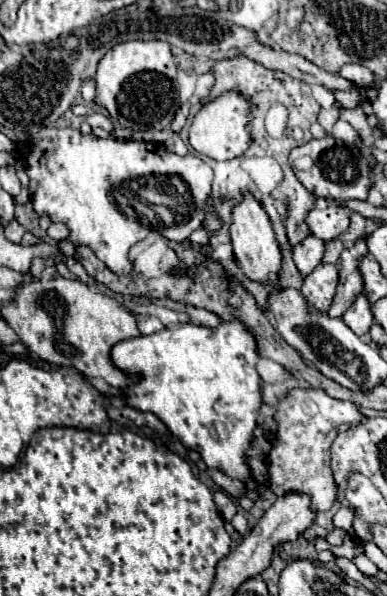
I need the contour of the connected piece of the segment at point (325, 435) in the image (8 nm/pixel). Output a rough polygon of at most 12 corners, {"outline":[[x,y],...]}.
{"outline":[[293,388],[267,456],[277,496],[335,502],[331,444],[363,420],[353,402]]}

